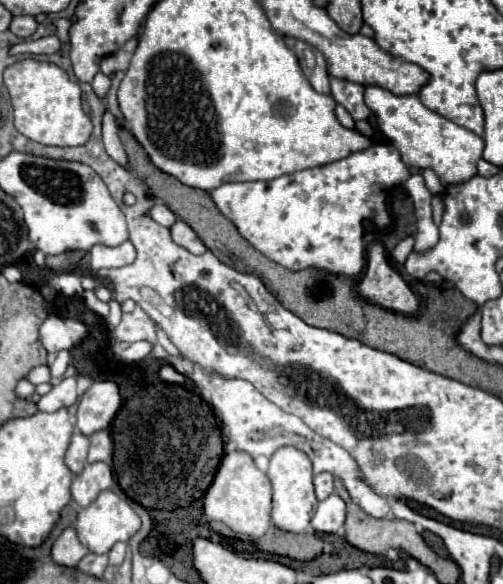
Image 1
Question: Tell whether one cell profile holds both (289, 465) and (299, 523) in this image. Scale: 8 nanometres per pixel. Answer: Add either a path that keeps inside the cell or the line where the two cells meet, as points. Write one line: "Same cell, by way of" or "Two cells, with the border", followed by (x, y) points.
Same cell, by way of (300, 482), (300, 506)

